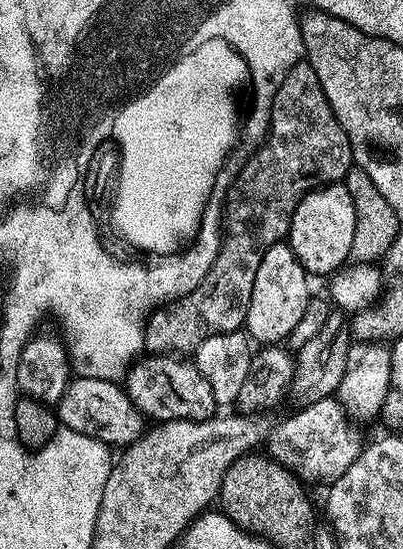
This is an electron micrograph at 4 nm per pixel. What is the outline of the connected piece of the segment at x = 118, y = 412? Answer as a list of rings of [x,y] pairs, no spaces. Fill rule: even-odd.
[[[75,377],[68,384],[62,399],[56,403],[56,413],[65,429],[80,432],[111,448],[128,447],[144,433],[142,411],[117,381],[108,378]]]

